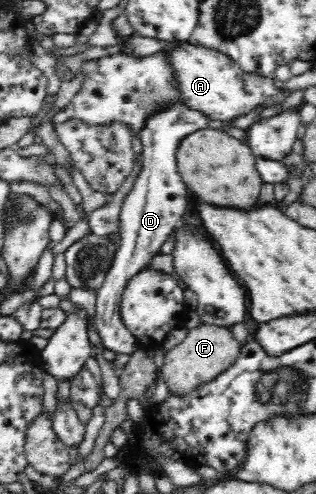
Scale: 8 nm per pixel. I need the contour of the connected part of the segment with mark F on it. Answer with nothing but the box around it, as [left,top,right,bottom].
[161,323,243,394]

